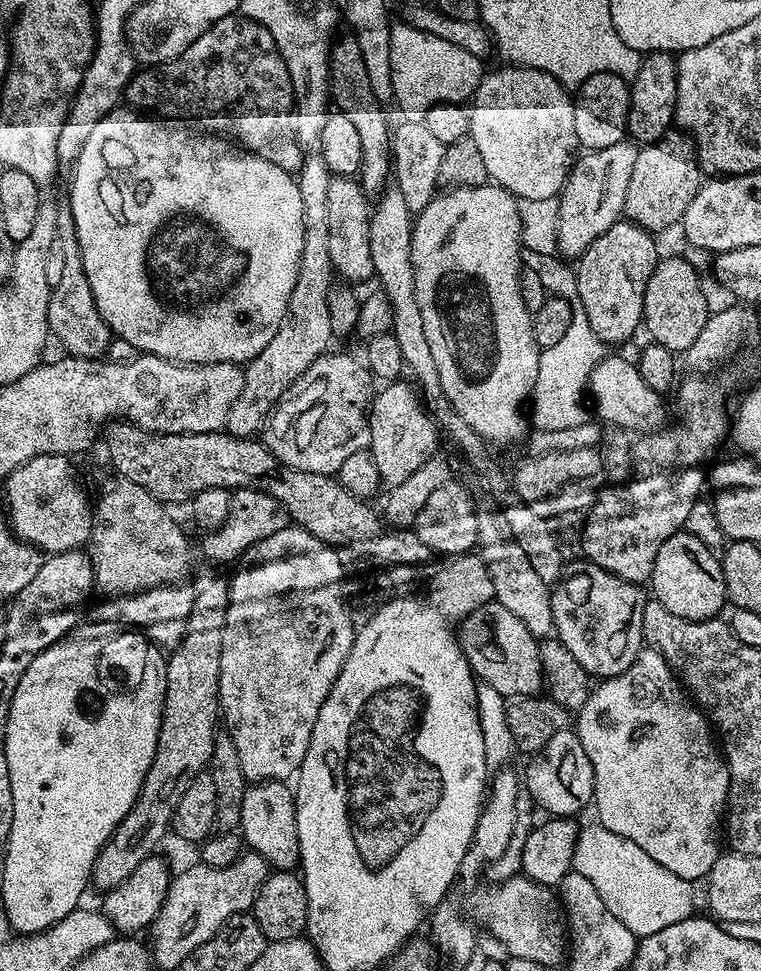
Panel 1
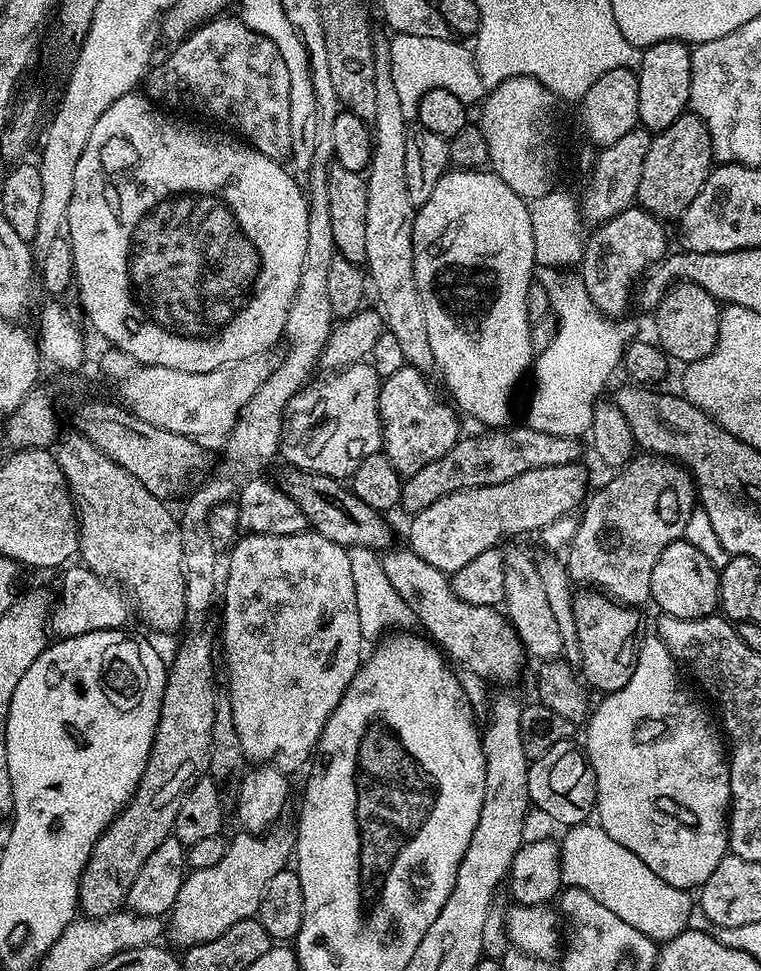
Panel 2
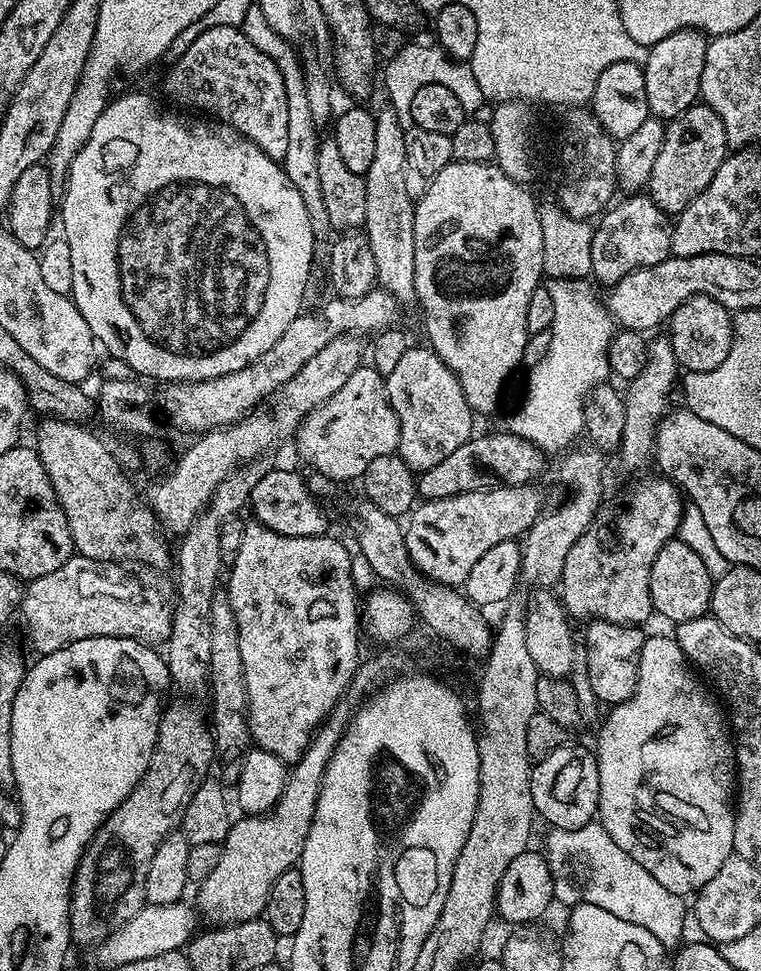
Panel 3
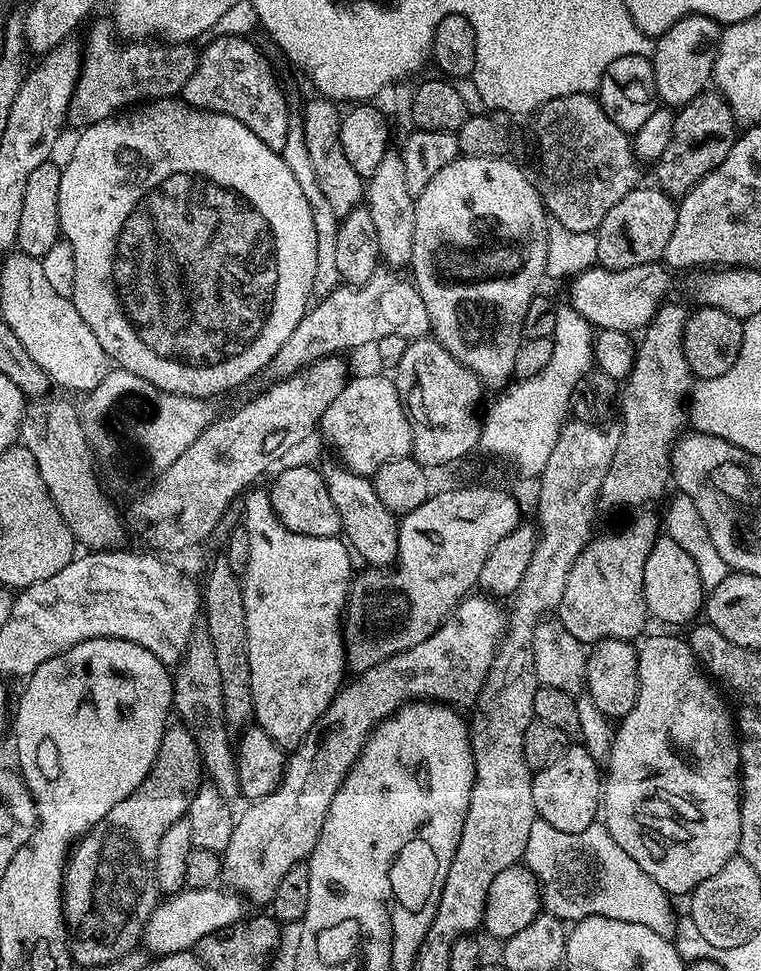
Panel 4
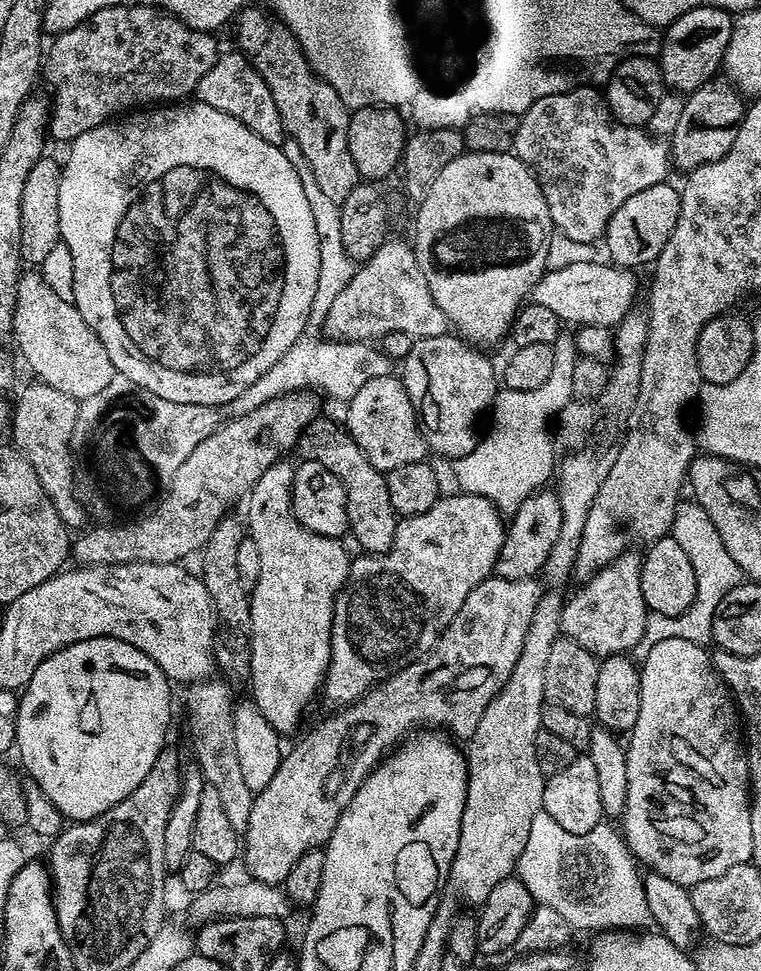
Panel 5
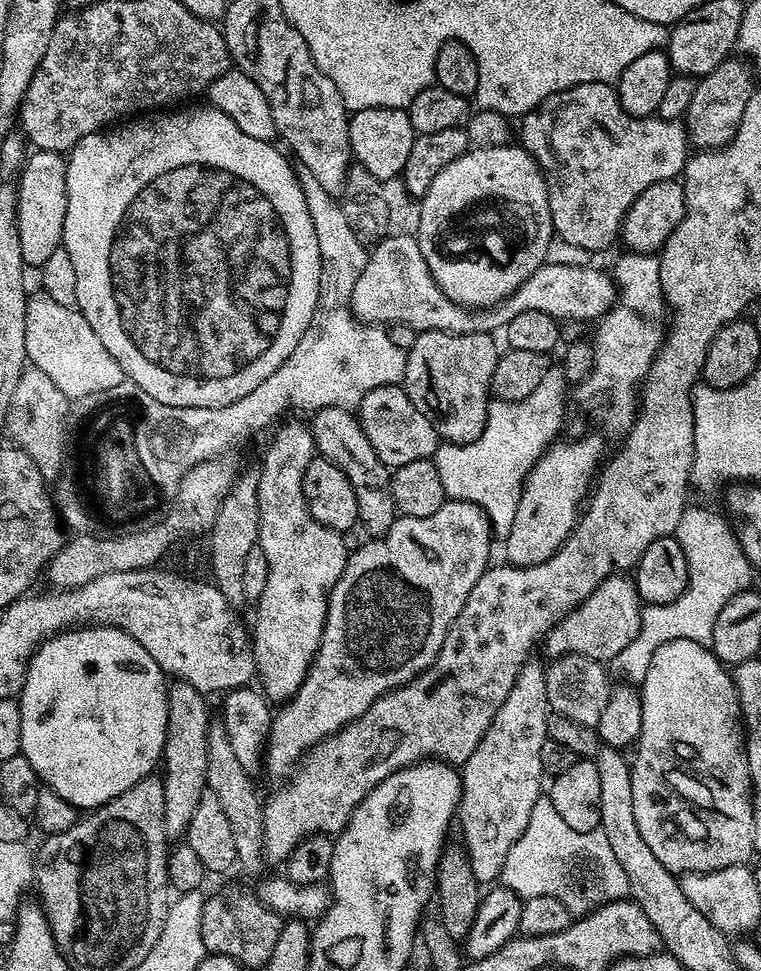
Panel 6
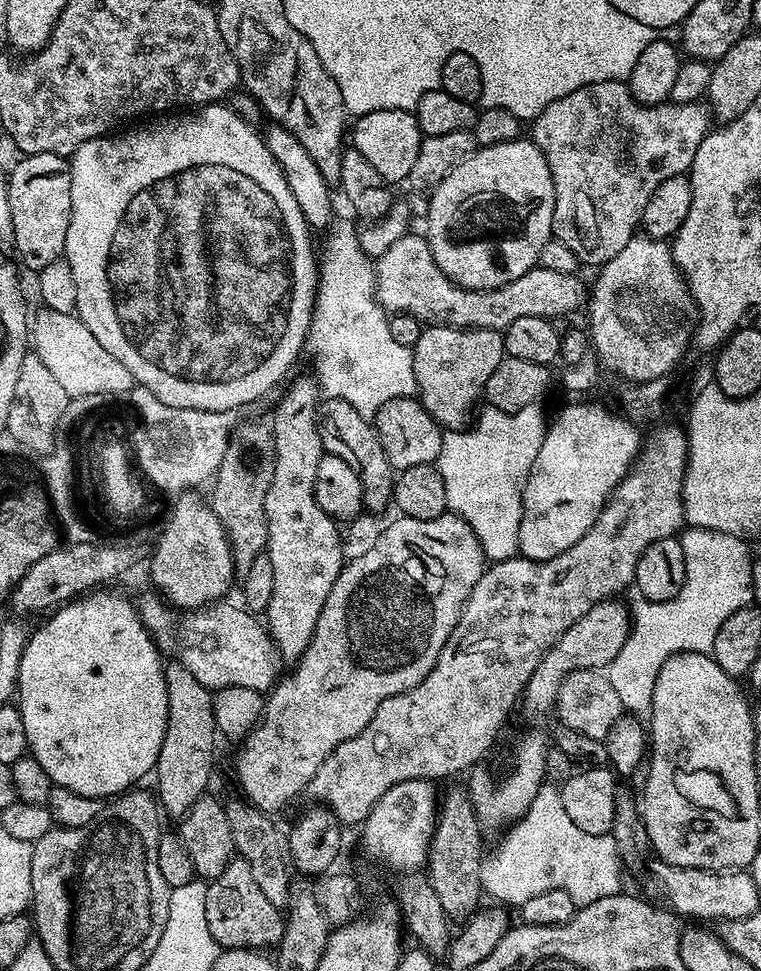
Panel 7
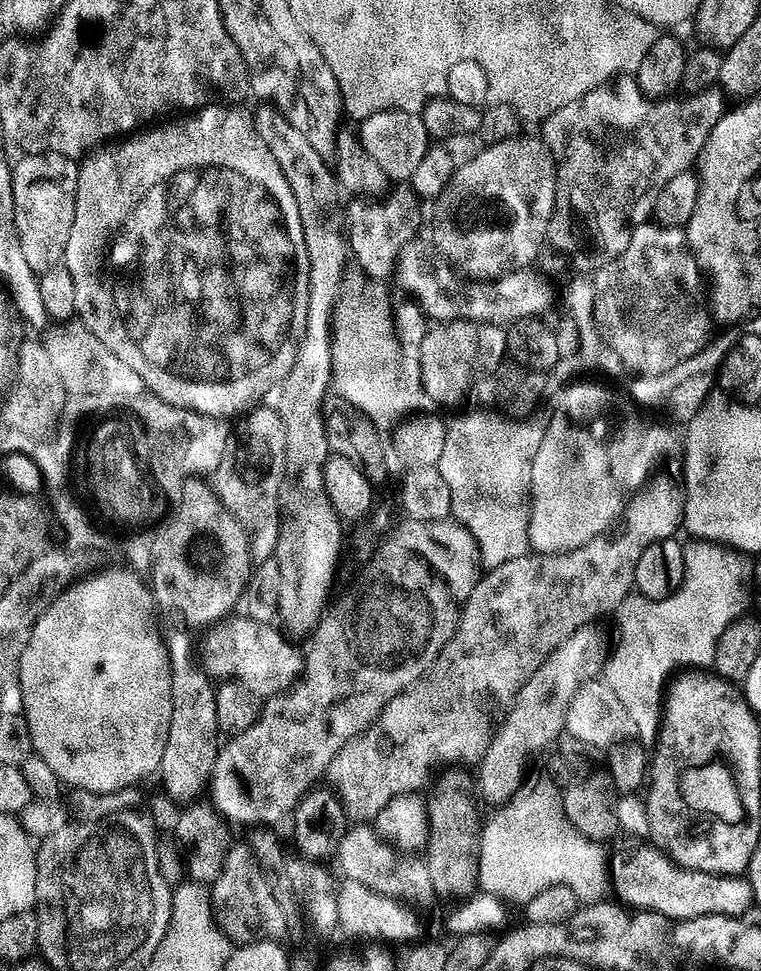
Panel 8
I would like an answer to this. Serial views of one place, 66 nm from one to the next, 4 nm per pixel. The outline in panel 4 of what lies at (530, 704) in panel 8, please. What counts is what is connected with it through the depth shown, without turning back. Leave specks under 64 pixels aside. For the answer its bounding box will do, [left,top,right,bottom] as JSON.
[558,516,662,646]

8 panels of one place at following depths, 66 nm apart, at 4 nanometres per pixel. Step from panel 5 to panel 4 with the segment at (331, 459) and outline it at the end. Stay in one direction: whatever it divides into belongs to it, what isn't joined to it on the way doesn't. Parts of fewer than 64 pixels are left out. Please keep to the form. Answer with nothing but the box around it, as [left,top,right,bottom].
[324,466,400,568]

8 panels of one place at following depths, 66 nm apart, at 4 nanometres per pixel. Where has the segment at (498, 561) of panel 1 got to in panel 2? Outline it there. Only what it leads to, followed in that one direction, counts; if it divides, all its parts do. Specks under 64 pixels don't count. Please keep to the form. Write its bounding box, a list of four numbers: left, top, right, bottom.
[502,552,563,662]

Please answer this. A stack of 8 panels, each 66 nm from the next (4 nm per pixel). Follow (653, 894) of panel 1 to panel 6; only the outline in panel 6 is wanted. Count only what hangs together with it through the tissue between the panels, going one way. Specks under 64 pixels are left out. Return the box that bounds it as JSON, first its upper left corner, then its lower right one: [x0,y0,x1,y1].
[499,798,629,918]

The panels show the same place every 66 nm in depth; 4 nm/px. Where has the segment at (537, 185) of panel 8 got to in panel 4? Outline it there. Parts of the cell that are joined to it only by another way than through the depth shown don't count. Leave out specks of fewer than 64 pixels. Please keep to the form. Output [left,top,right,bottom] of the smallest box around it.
[410,155,550,390]

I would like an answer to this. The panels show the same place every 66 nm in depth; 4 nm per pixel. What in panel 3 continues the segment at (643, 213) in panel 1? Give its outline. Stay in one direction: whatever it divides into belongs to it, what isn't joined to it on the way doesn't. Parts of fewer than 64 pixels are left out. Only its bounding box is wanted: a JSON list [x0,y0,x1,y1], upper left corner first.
[646,102,730,214]

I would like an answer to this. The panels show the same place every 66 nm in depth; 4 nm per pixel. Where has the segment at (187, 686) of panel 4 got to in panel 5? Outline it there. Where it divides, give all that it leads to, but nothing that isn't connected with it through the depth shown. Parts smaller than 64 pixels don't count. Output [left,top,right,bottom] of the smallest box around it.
[186,678,254,832]

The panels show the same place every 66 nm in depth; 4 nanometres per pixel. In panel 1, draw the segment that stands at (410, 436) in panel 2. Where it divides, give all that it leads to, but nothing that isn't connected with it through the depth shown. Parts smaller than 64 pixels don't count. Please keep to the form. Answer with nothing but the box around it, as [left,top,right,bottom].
[368,382,442,490]

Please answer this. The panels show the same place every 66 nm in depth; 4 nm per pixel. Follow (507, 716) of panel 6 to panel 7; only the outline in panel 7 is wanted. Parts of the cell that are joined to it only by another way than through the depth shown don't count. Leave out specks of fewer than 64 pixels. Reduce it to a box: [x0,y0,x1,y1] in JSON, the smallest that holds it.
[466,736,546,829]

